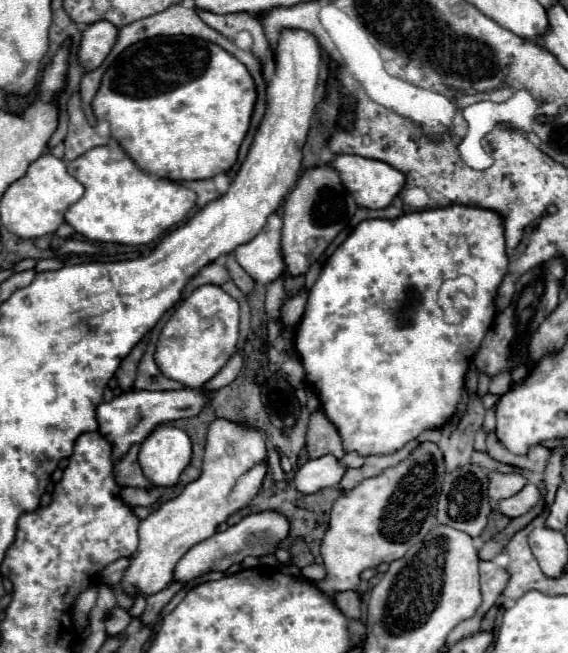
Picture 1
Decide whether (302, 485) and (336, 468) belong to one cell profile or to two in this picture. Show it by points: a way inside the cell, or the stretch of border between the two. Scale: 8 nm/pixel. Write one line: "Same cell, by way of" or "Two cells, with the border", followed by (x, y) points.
Same cell, by way of (319, 480)

